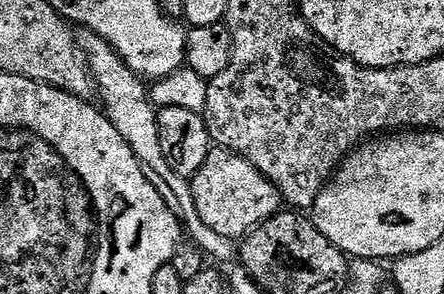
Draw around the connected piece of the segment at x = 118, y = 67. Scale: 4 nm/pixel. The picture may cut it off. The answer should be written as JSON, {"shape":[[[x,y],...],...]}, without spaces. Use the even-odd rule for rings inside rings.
{"shape":[[[90,33],[82,36],[81,46],[91,64],[91,73],[95,77],[98,98],[103,98],[101,102],[102,110],[110,119],[117,133],[125,137],[127,144],[133,149],[133,153],[139,158],[140,163],[149,165],[158,172],[162,179],[166,180],[170,188],[174,190],[181,204],[181,219],[184,230],[187,231],[192,239],[192,244],[202,250],[202,252],[211,260],[211,258],[221,262],[235,265],[240,262],[238,242],[234,239],[221,237],[219,234],[206,226],[201,221],[201,215],[196,211],[196,205],[191,194],[191,184],[188,180],[173,173],[169,169],[169,161],[165,161],[165,149],[161,149],[161,133],[159,132],[159,116],[156,106],[151,102],[149,87],[146,82],[135,72],[128,69],[125,61],[110,47],[99,35]]]}

